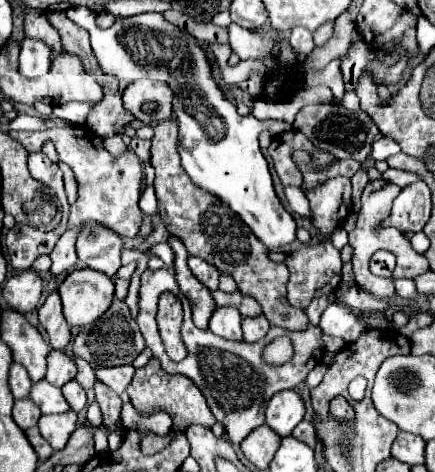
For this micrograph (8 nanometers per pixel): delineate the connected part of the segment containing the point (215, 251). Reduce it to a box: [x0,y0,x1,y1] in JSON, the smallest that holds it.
[150,120,308,330]

